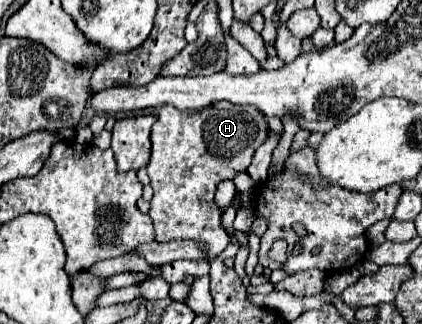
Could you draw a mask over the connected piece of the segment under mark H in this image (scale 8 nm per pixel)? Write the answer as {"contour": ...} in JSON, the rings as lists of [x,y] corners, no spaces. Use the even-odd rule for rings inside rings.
{"contour":[[[216,102],[202,110],[178,110],[174,106],[162,106],[158,120],[152,126],[152,156],[148,164],[150,186],[154,188],[154,196],[150,202],[150,218],[154,222],[154,240],[170,242],[170,240],[198,240],[210,246],[210,258],[220,254],[230,238],[220,228],[220,208],[214,202],[214,190],[222,180],[232,180],[236,174],[246,172],[252,160],[252,154],[260,144],[268,138],[268,120],[266,116],[252,106],[236,106],[230,102]]]}

